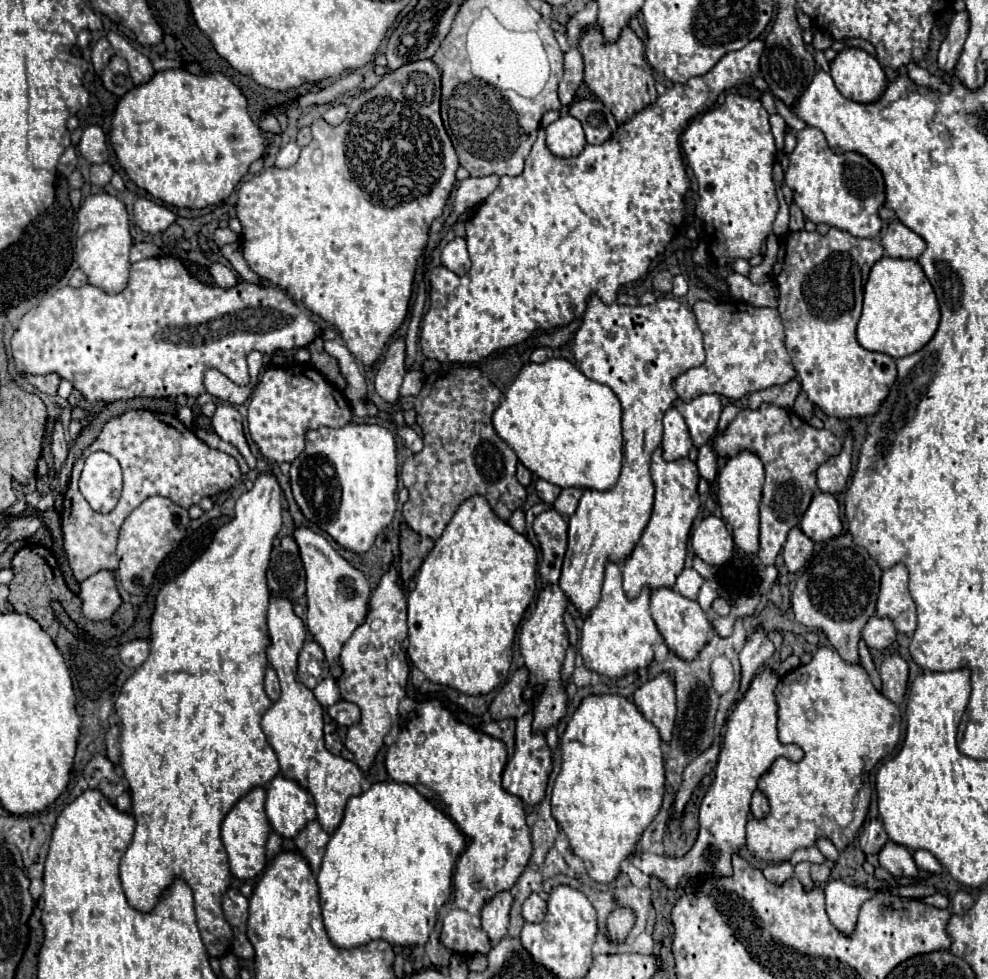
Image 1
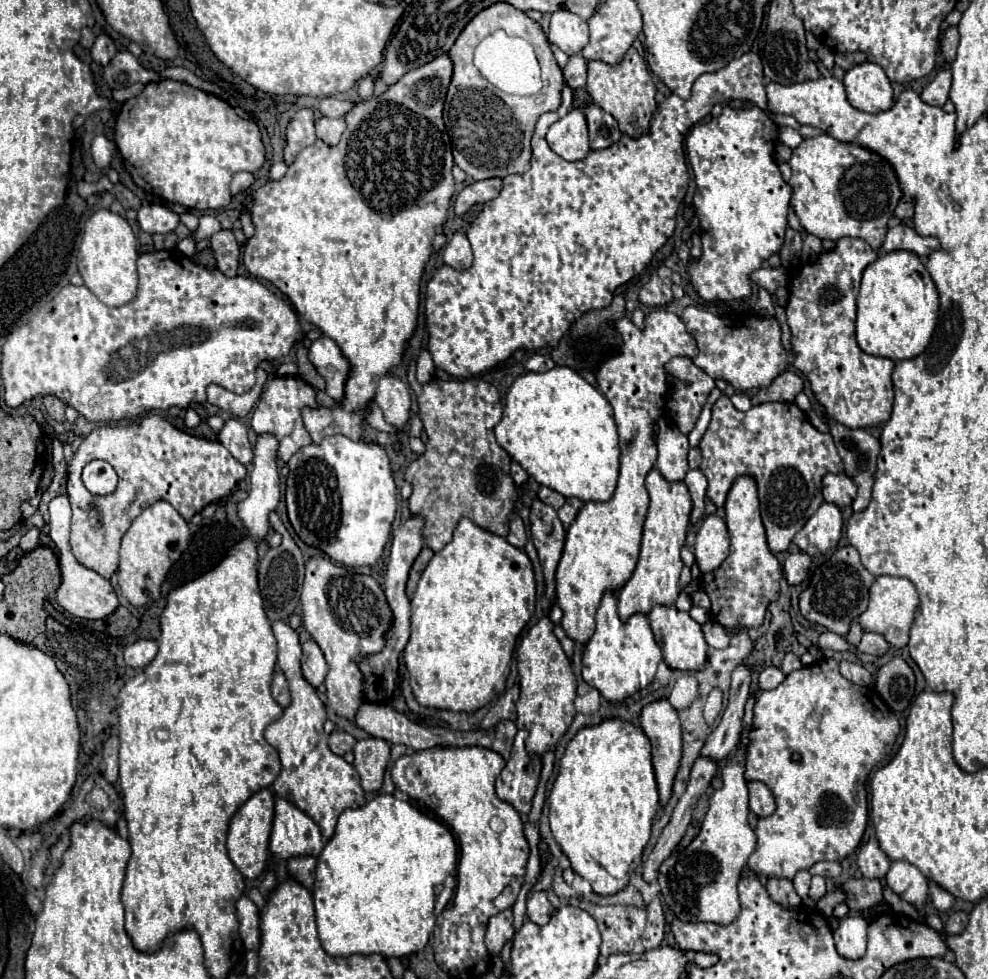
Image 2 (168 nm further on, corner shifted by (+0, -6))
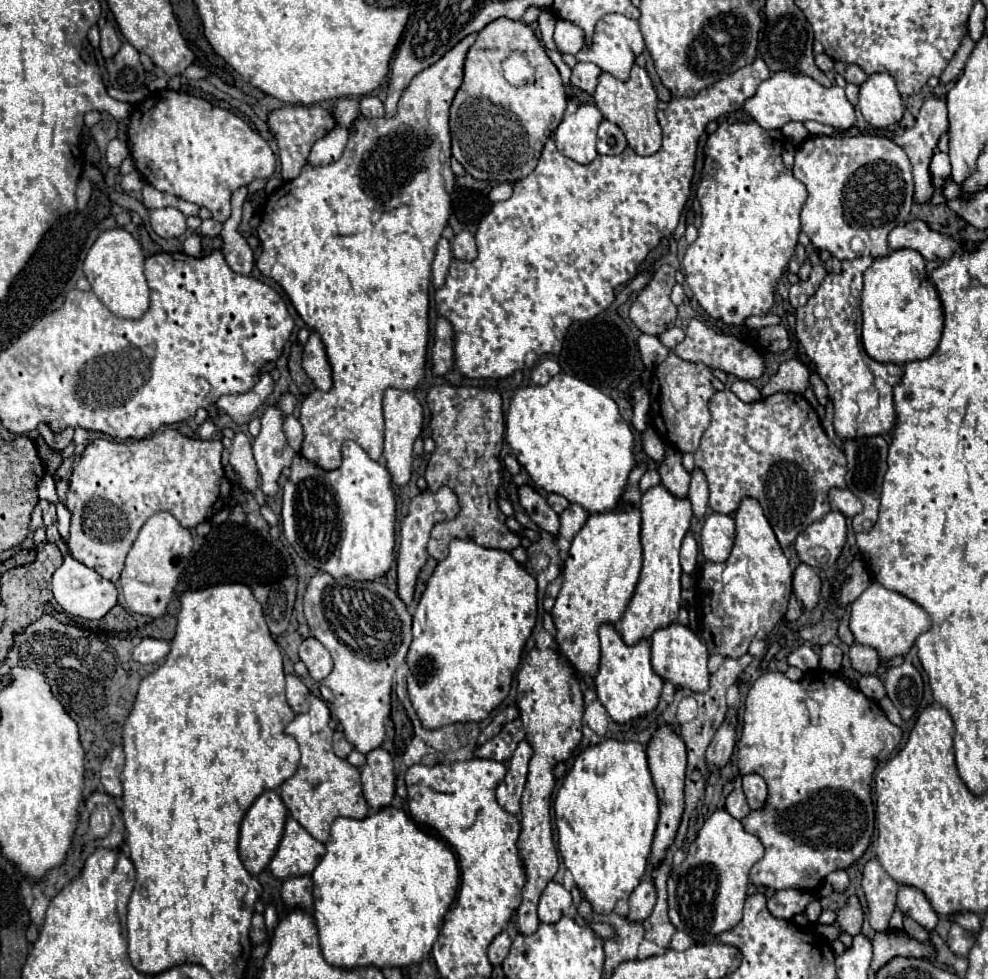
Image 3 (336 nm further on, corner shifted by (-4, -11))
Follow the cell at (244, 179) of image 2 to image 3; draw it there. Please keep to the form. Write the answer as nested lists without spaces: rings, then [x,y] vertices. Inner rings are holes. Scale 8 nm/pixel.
[[[240,187],[232,193],[232,215],[222,225],[222,233],[220,233],[224,259],[226,259],[228,267],[240,275],[250,275],[250,271],[254,267],[252,249],[248,247],[246,239],[238,233],[238,225],[242,219],[242,205],[246,201],[246,195],[248,195],[246,187]]]

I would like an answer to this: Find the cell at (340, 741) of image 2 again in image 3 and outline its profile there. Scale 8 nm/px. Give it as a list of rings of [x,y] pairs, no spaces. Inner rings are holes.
[[[336,731],[336,733],[334,733],[334,751],[336,751],[336,755],[342,757],[342,759],[346,759],[350,751],[354,751],[354,745],[346,741],[346,737],[344,737],[342,731]]]

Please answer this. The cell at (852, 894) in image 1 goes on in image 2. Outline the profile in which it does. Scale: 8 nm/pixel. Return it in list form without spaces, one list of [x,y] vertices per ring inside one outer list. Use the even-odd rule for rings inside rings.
[[[846,916],[834,930],[836,950],[846,960],[858,960],[866,954],[866,928],[868,922],[862,918]]]

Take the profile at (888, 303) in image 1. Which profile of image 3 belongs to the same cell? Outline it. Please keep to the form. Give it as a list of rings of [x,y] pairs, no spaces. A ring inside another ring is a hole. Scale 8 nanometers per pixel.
[[[898,249],[874,259],[864,273],[862,289],[862,345],[880,363],[904,365],[926,359],[940,343],[944,311],[938,291],[926,273],[926,261],[918,251]]]

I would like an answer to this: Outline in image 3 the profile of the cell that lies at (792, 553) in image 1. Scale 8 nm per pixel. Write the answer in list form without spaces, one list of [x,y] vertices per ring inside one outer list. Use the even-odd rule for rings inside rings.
[[[800,563],[794,571],[794,595],[804,603],[806,609],[814,609],[820,599],[820,577],[804,563]]]

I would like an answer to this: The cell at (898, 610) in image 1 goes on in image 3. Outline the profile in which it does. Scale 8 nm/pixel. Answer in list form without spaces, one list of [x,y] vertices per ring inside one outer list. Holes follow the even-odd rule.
[[[872,583],[854,603],[852,603],[852,617],[850,617],[850,631],[854,633],[856,643],[870,645],[880,651],[880,659],[892,659],[896,655],[906,655],[914,645],[916,637],[930,629],[928,613],[914,603],[912,599],[904,597],[902,593],[890,591],[880,583]]]

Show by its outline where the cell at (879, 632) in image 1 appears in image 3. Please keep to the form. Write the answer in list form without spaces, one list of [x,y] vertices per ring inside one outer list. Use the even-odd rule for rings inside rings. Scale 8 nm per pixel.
[[[854,643],[850,647],[850,661],[852,661],[852,667],[860,673],[874,673],[880,665],[880,655],[874,647],[868,647],[868,645],[858,645]]]

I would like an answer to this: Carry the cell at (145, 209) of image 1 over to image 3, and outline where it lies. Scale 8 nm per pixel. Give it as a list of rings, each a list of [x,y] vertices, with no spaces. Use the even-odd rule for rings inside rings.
[[[174,207],[154,209],[150,211],[150,225],[158,237],[180,237],[186,231],[186,217]]]

